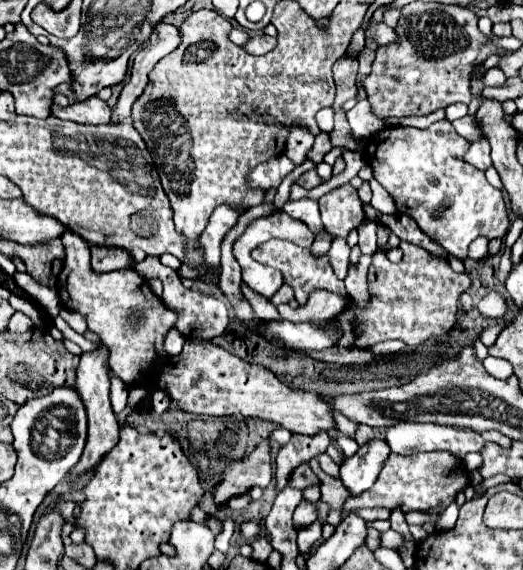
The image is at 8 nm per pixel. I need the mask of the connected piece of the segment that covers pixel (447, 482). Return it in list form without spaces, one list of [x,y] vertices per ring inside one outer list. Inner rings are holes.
[[[430,451],[412,455],[390,453],[374,487],[348,498],[344,503],[344,510],[349,512],[356,508],[402,507],[402,511],[408,513],[408,511],[440,509],[440,505],[446,507],[454,499],[454,495],[466,485],[468,485],[468,473],[464,463],[454,455],[448,455],[448,451]]]

